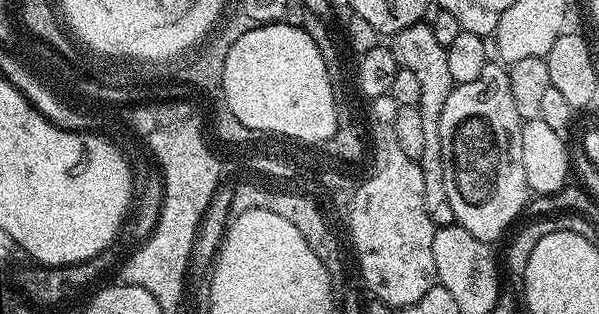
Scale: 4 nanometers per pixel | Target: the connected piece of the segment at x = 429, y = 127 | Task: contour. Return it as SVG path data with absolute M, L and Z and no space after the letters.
M419 23L412 27L404 27L404 31L393 34L389 47L396 55L399 66L415 73L416 79L420 82L420 97L432 99L434 103L434 105L420 106L425 142L424 155L420 155L418 164L421 165L424 175L424 207L428 211L428 219L436 227L455 224L452 203L448 203L448 191L444 191L444 159L440 151L440 115L438 114L455 86L452 74L448 72L446 46L436 40L436 35L432 35L432 27L429 24Z

